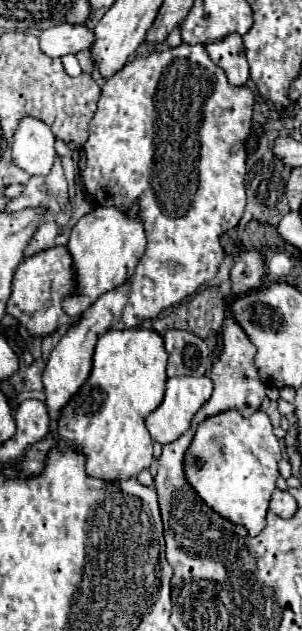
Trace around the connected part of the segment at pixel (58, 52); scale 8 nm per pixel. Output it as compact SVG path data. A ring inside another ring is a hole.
M60 24L40 34L40 48L50 58L62 58L66 54L78 54L94 46L94 32L82 26Z

